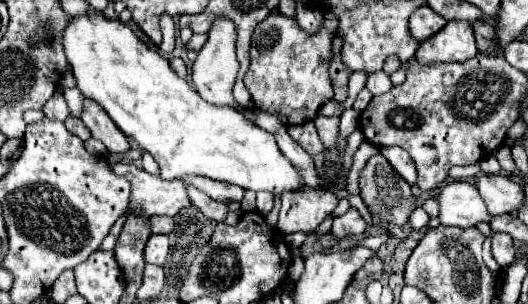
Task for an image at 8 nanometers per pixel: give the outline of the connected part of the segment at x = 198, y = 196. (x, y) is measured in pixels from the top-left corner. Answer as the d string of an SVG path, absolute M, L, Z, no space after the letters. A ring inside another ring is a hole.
M188 186L188 194L190 194L194 206L196 206L206 218L210 218L210 220L214 220L214 222L224 222L224 220L226 220L226 214L228 214L228 206L226 206L226 204L208 198L204 192L200 192L200 190L194 188L194 186Z

